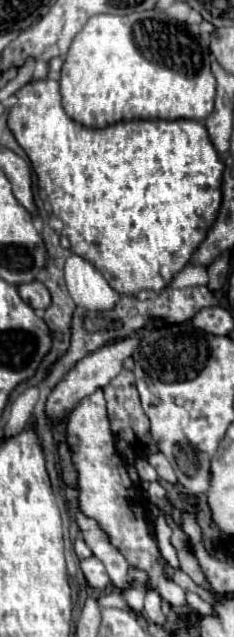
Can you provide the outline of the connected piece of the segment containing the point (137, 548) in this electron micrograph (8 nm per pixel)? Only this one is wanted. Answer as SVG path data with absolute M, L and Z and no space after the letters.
M98 389L68 415L68 445L72 449L72 461L78 469L80 485L80 509L94 517L100 527L112 537L112 543L126 557L130 566L144 569L150 575L152 585L158 589L162 599L174 607L186 605L186 593L164 577L162 565L158 561L160 551L150 523L146 523L146 499L140 489L134 489L124 459L114 447L114 435L110 431L110 421L106 415L104 393Z

